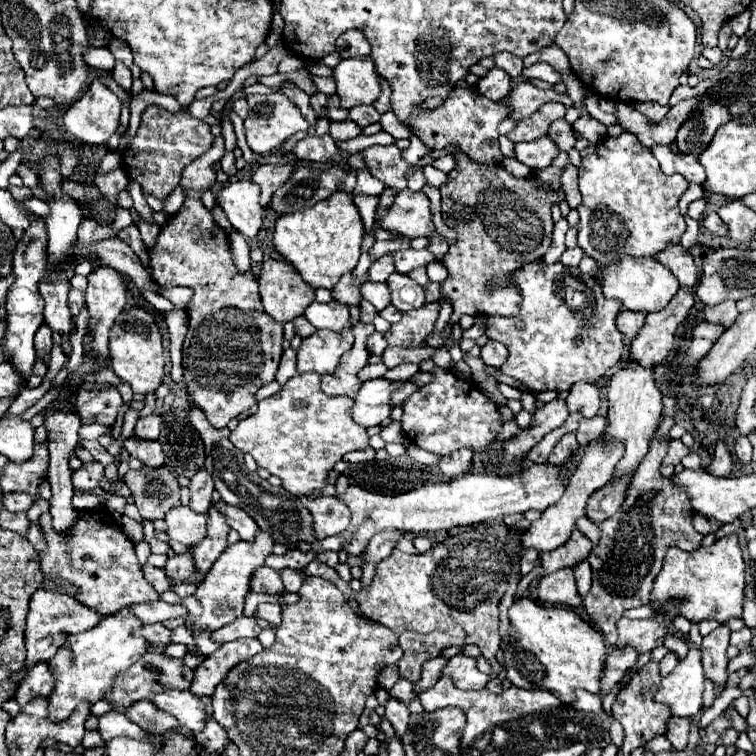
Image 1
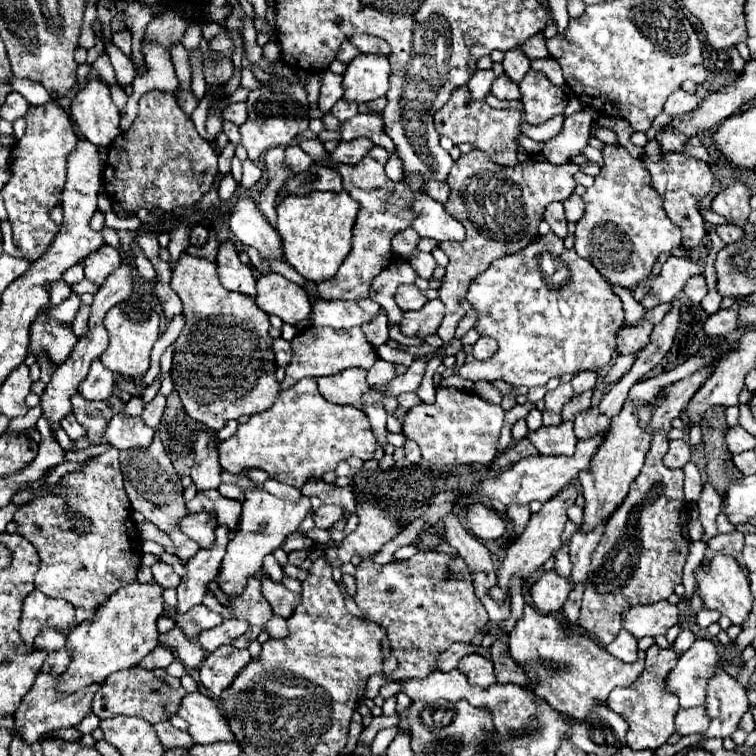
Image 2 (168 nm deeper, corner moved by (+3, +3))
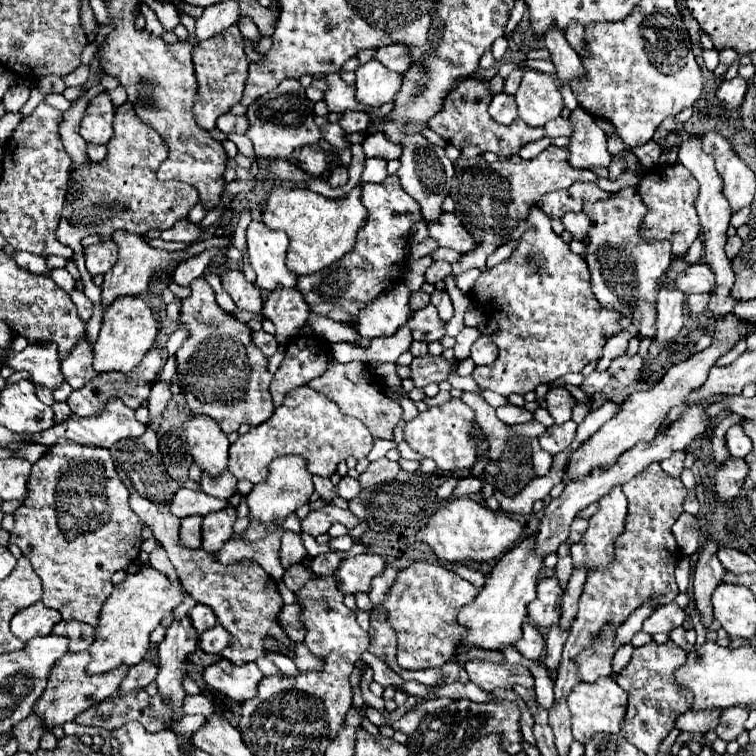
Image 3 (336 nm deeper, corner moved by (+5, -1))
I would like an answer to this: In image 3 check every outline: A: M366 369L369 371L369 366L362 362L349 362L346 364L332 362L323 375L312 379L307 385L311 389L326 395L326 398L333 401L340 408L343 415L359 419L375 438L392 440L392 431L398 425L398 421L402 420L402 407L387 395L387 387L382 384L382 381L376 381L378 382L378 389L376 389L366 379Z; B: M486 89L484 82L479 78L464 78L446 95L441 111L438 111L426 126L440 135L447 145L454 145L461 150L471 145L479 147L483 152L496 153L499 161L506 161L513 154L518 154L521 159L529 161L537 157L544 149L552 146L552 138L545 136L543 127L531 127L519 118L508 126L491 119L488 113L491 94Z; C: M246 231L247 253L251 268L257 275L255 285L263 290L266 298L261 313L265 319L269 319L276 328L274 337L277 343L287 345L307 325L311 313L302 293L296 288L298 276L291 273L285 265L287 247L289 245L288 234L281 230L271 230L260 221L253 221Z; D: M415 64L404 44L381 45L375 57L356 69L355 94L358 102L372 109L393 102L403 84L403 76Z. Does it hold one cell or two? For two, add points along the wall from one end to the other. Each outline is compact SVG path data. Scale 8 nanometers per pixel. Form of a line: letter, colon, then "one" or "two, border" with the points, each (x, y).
A: one
B: two, border (544, 136), (527, 142), (518, 153)
C: two, border (295, 287), (278, 285), (265, 293)
D: two, border (374, 59), (388, 68), (402, 76)

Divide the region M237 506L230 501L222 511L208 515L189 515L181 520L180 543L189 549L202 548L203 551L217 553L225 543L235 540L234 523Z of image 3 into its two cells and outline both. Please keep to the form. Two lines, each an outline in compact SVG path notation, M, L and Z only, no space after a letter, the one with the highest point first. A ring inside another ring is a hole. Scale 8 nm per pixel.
M230 501L222 511L203 516L201 548L203 551L217 553L225 543L235 540L234 523L237 506Z
M189 515L181 520L180 543L189 549L201 548L203 515Z

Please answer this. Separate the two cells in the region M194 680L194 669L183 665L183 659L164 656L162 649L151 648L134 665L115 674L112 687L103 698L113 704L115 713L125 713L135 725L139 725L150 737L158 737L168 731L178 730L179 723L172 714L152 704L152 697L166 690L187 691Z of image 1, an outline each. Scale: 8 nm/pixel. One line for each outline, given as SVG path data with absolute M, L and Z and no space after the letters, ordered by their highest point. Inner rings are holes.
M151 648L134 665L115 674L112 687L103 698L113 704L115 713L127 713L137 701L151 701L152 697L166 690L187 691L194 680L194 669L183 665L183 659L164 656L162 649Z
M137 701L125 713L135 725L139 725L150 737L158 737L168 731L178 730L179 723L172 714L160 710L150 701Z

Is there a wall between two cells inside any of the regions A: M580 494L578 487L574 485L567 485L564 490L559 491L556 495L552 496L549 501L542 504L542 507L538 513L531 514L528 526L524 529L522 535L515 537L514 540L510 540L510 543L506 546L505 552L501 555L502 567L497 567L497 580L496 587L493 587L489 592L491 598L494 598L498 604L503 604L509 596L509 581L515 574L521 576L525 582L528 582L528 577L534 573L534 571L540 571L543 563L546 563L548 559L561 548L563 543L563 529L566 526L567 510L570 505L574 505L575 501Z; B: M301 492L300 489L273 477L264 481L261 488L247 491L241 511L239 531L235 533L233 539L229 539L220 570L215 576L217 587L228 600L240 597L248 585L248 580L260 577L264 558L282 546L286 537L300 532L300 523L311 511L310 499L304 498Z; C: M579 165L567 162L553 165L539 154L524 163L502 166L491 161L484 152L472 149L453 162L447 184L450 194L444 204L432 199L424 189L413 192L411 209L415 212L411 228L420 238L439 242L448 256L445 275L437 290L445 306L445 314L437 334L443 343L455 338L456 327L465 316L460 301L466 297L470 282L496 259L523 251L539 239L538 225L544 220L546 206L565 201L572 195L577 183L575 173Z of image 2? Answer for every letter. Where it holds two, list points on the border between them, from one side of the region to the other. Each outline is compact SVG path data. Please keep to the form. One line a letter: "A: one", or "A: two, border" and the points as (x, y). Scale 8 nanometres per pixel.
A: one
B: two, border (261, 488), (275, 496), (295, 502), (302, 496)
C: two, border (443, 204), (442, 206), (463, 224), (465, 236), (458, 241), (447, 239), (439, 242)

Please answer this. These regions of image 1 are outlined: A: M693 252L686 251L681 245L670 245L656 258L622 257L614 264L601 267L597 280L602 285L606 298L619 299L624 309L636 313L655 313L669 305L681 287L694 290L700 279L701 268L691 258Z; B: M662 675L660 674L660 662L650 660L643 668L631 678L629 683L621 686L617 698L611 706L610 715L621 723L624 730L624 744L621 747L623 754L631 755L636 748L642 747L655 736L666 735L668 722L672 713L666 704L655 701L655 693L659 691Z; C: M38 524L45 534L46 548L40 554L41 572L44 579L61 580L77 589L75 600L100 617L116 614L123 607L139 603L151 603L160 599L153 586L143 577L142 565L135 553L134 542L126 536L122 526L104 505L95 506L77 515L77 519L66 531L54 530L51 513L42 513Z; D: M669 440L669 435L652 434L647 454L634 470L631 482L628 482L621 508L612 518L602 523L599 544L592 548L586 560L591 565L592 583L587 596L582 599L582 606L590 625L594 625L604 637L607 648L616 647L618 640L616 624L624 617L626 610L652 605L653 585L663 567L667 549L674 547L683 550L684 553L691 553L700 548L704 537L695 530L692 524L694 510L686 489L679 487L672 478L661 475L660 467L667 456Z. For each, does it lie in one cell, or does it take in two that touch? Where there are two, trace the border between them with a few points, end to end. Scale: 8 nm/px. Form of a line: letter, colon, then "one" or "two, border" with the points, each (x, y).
A: two, border (655, 259), (660, 261), (675, 276), (681, 286)
B: one
C: one
D: one

